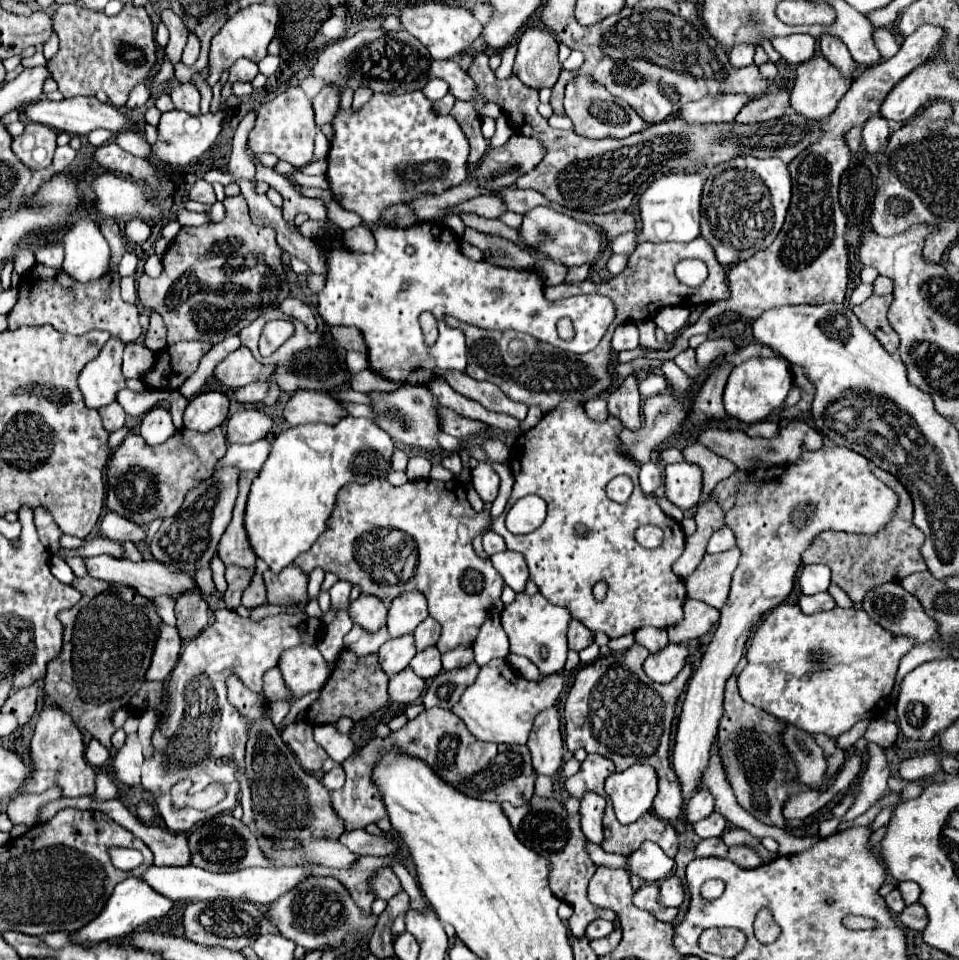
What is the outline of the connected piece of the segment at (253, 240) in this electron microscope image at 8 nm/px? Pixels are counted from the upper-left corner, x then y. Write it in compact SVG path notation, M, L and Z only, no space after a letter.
M226 197L226 219L204 227L182 227L178 237L170 243L164 261L162 275L152 279L142 275L138 279L138 299L144 307L158 311L168 329L168 343L178 341L208 341L220 343L222 335L236 335L250 325L256 317L270 313L290 295L286 271L282 265L282 249L276 243L276 233L270 227L258 227L252 223L248 205L242 197Z

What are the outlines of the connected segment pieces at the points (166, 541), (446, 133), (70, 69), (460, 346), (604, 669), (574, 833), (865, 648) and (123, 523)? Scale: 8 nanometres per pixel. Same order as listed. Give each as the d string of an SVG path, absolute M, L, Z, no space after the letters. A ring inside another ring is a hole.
M226 465L226 469L214 471L210 479L200 481L186 495L180 511L174 517L166 519L162 527L158 529L158 533L154 535L150 545L154 559L184 573L194 573L202 567L208 567L212 557L216 555L218 541L230 523L232 507L238 495L238 479L240 479L238 469L234 469L232 465Z
M414 91L406 95L374 93L374 97L360 109L338 109L332 119L332 141L328 153L326 179L330 191L342 209L362 217L368 227L382 223L382 213L398 203L410 203L422 193L444 193L466 181L468 177L468 141L460 125L450 115L438 115L432 109L432 101Z
M66 3L56 9L52 19L54 19L54 31L60 39L60 51L50 59L48 65L50 65L50 71L54 73L52 77L58 83L60 93L65 98L72 98L95 96L98 91L104 91L114 107L124 107L132 87L144 81L144 75L148 75L156 63L154 29L146 9L126 3L116 17L108 17L104 11L90 11L90 9L82 9L82 5L78 3Z
M430 221L418 223L418 225L410 227L410 229L394 229L394 227L382 227L382 225L380 225L380 227L374 227L372 233L374 233L374 239L376 239L376 251L370 253L370 255L346 251L342 245L338 245L338 241L328 241L326 245L320 243L320 245L328 251L328 253L326 253L326 257L328 257L328 277L326 277L326 287L318 293L318 313L320 313L320 317L322 317L328 325L352 325L352 327L360 329L362 335L364 335L364 339L366 339L368 361L370 361L372 371L378 373L378 375L382 375L382 377L386 377L386 379L390 379L390 381L410 383L410 385L422 385L422 383L428 383L432 377L434 377L434 379L436 379L436 377L442 377L444 371L450 371L450 369L464 371L464 367L466 367L466 357L464 357L464 333L462 333L460 329L450 329L450 327L446 325L446 321L444 321L446 317L456 317L456 319L460 319L460 321L464 321L464 323L468 323L468 325L476 325L476 327L484 327L484 329L514 329L514 331L522 331L522 333L528 333L528 335L536 337L538 341L546 341L546 343L550 343L550 345L554 345L554 347L560 347L560 349L564 349L564 351L570 351L570 353L586 353L586 351L592 351L592 349L600 343L602 335L606 333L608 325L610 325L612 319L614 319L614 303L612 303L608 297L600 297L600 295L582 295L582 297L570 297L570 299L562 299L562 301L548 301L548 299L544 297L544 293L542 293L542 281L540 281L540 277L538 277L538 273L536 273L534 269L532 269L532 271L518 271L518 269L494 267L494 265L488 265L488 263L482 263L482 261L478 261L478 263L476 263L476 261L470 261L468 257L464 257L464 255L460 253L456 235L450 233L444 225L430 223ZM408 245L414 247L414 255L406 255L404 249L406 249ZM402 281L408 281L408 283L410 283L410 287L408 287L406 291L398 289L398 283L402 285ZM584 297L586 297L588 301L586 301L586 303L580 303L578 299L584 299ZM422 311L432 311L434 317L436 317L436 321L438 321L440 337L438 337L438 341L436 341L434 345L426 345L426 341L424 341L424 335L422 335L422 329L420 329L420 323L418 323L418 315L420 315ZM562 317L570 317L572 323L574 323L576 335L574 335L572 341L562 341L562 339L558 337L558 333L556 333L556 323L558 323L558 319L562 319Z
M634 643L628 651L624 653L610 653L606 657L598 657L594 663L584 665L578 673L576 679L570 687L566 705L564 705L564 729L566 729L566 747L574 753L576 749L584 749L586 753L598 753L614 761L616 771L624 771L630 765L636 763L646 763L652 765L658 773L658 795L654 799L654 813L664 819L672 821L672 815L678 815L682 807L682 793L680 793L680 783L676 773L670 769L668 761L668 747L670 747L670 727L674 719L674 709L676 701L692 675L692 661L684 667L684 673L680 673L674 681L670 683L654 683L642 669L642 661L648 657L648 649L642 645Z
M534 795L526 805L514 807L510 803L502 803L502 809L506 813L506 817L512 823L512 829L516 833L516 837L530 847L532 851L536 851L538 855L548 855L550 863L552 863L552 873L550 873L550 889L556 897L560 897L562 901L566 901L568 905L572 905L574 915L568 919L568 927L570 933L574 937L580 937L588 923L594 919L610 919L614 921L614 913L610 909L600 909L596 905L592 905L586 897L586 887L590 877L594 875L594 871L598 869L590 855L586 853L586 837L580 831L580 815L570 815L564 807L562 801L558 799L544 799Z
M782 603L764 619L750 639L746 649L748 665L738 675L738 689L744 701L764 709L778 721L806 729L808 733L838 737L856 721L880 715L882 701L886 709L886 699L890 697L898 663L914 645L914 639L894 635L888 629L882 629L876 621L870 621L862 609L834 607L830 611L804 615L798 605Z
M106 513L100 521L100 535L118 543L126 543L126 541L138 543L146 539L146 527L138 527L132 521L120 517L118 513Z

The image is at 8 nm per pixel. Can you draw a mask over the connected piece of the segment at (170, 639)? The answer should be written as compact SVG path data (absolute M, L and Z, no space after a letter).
M162 623L158 641L154 643L154 653L152 653L150 669L146 671L146 679L148 681L164 681L178 661L180 649L182 649L182 641L178 637L176 627Z

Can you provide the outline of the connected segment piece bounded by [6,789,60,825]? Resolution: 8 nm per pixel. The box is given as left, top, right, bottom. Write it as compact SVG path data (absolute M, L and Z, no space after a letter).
M50 789L50 791L42 793L42 795L18 795L18 797L10 799L10 803L6 807L6 815L14 825L32 823L36 813L38 813L38 807L42 803L54 801L58 797L60 797L60 789Z

